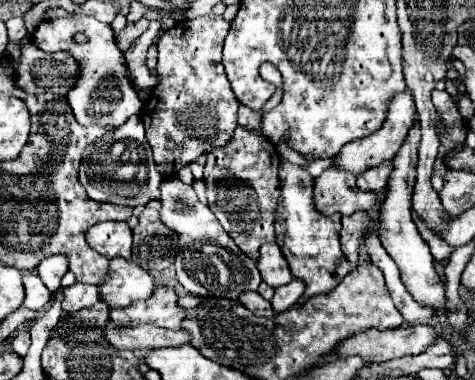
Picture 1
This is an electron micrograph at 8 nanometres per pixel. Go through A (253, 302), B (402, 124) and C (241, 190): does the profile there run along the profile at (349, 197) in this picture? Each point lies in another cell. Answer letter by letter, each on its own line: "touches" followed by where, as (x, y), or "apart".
A: apart
B: touches (344, 170)
C: apart

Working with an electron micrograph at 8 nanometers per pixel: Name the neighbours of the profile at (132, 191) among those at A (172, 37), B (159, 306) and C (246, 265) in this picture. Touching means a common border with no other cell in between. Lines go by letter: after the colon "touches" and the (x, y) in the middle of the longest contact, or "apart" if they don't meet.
A: touches (150, 146)
B: apart
C: touches (158, 188)

